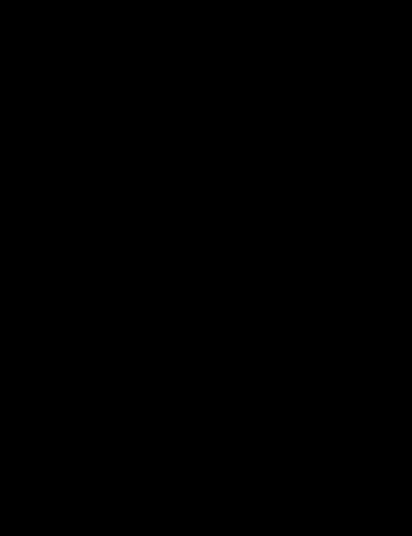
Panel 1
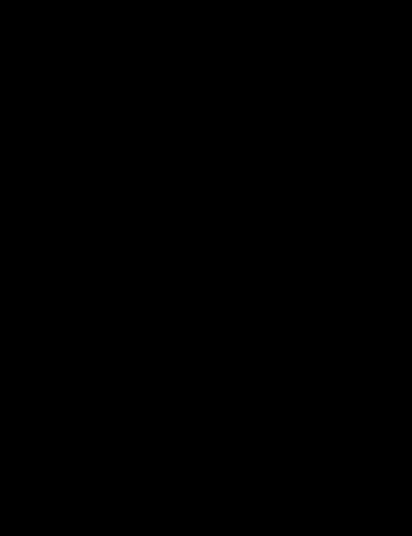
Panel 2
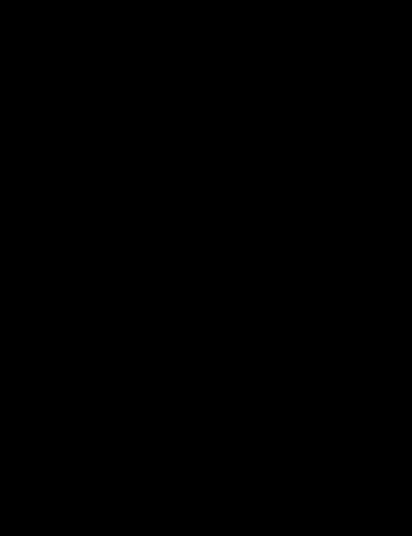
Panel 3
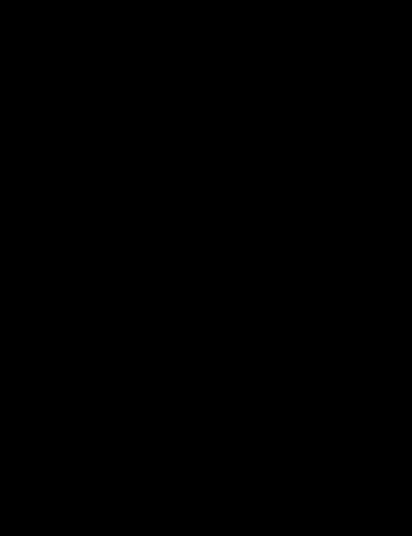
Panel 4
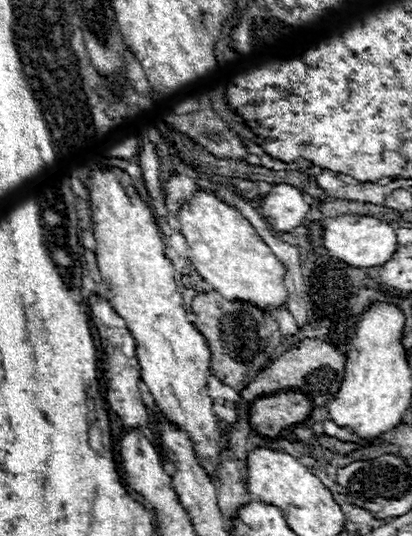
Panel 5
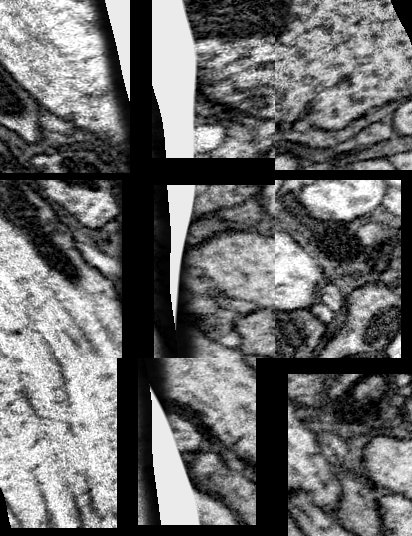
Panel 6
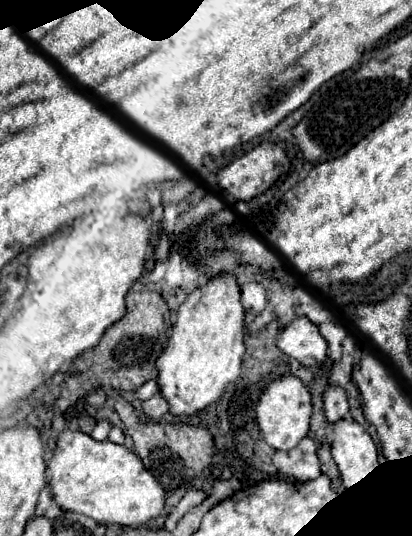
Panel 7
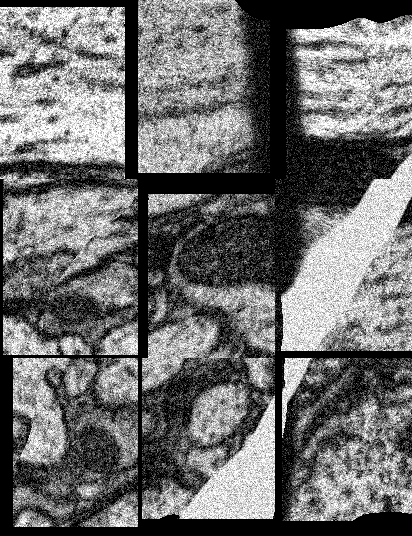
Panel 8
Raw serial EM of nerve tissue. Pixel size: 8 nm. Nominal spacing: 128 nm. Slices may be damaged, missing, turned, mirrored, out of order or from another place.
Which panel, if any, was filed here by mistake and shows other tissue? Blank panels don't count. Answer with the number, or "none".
none

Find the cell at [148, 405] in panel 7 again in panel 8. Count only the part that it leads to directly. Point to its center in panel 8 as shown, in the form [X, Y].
[76, 377]

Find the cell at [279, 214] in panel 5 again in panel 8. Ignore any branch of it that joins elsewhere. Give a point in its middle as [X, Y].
[264, 371]

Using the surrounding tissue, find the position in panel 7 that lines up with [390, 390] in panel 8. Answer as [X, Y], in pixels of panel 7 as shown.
[394, 322]

